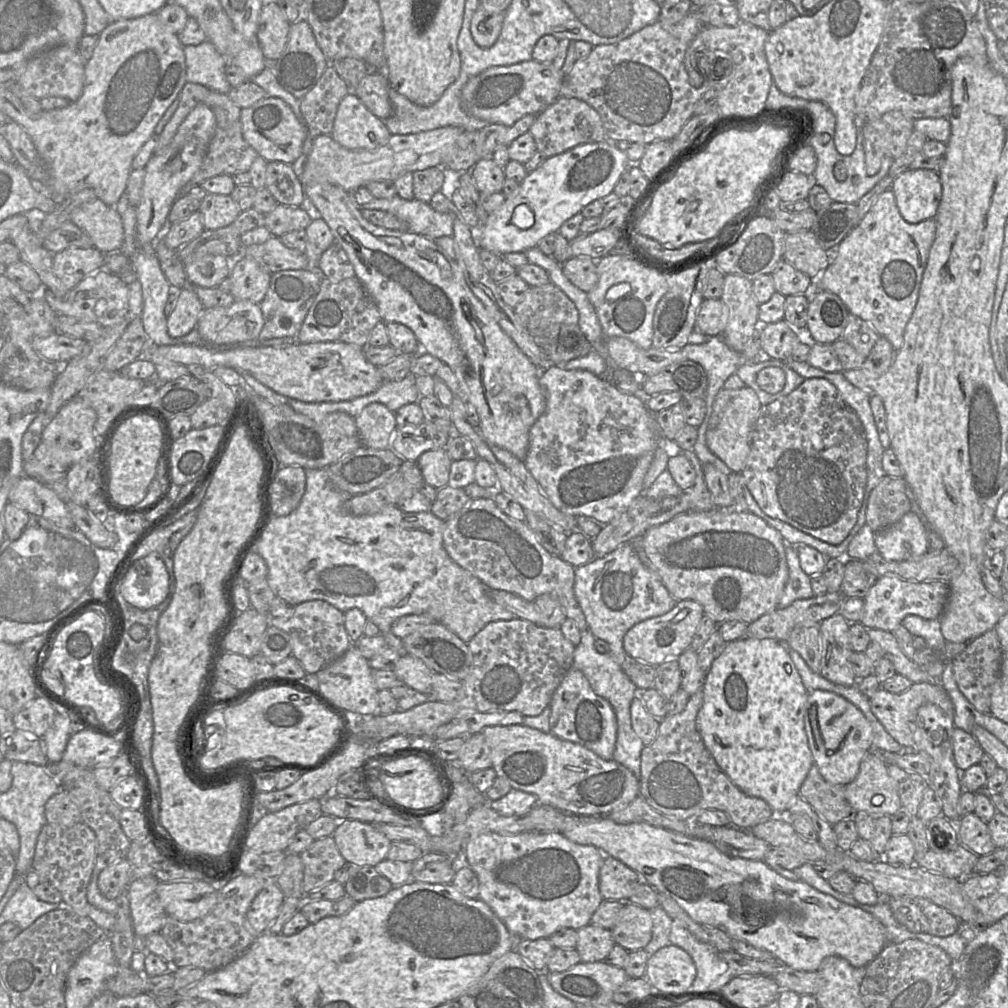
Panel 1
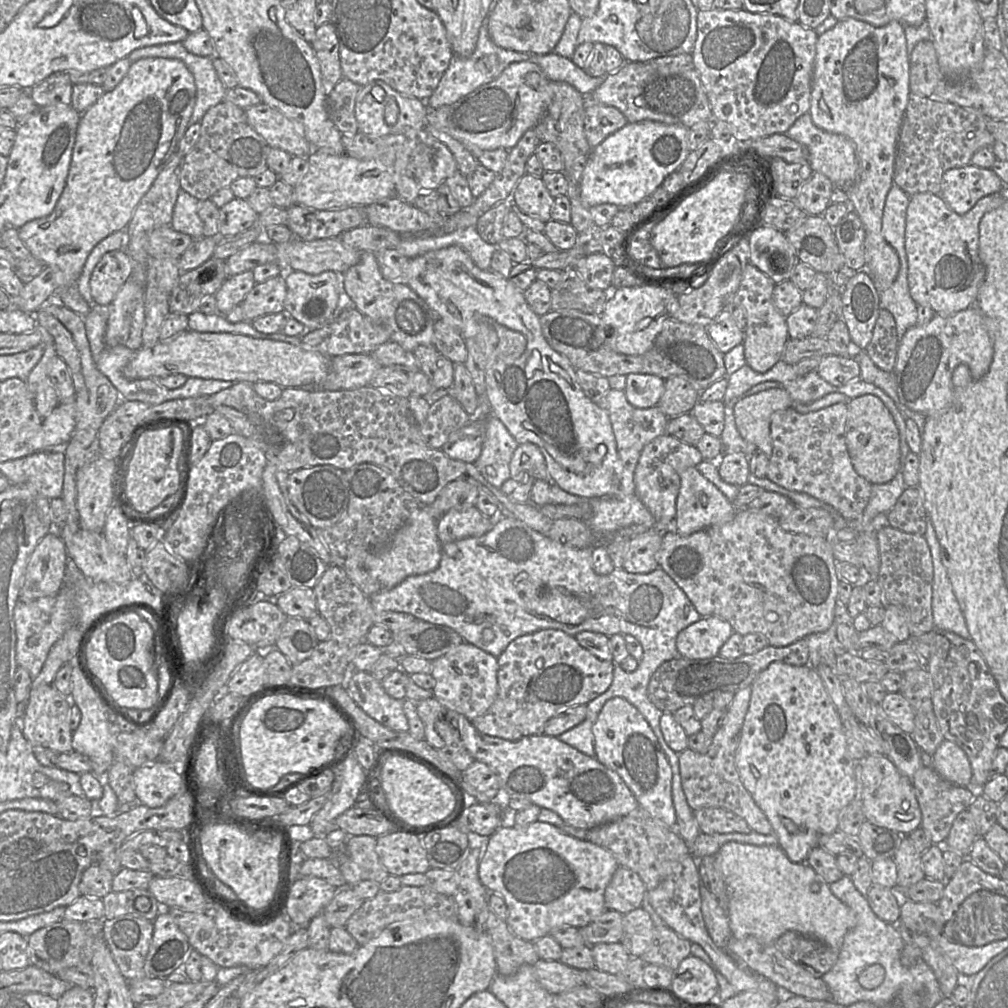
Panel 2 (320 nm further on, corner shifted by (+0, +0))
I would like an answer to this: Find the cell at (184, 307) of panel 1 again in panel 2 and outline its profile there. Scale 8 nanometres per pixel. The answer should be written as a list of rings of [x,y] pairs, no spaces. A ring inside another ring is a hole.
[[[246,271],[228,277],[214,294],[219,314],[225,314],[240,305],[245,296],[256,285],[253,272]]]

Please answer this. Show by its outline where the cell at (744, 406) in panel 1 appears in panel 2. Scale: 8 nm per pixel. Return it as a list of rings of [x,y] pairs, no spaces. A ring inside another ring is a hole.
[[[770,388],[739,397],[733,407],[737,430],[745,441],[769,457],[772,453],[771,416],[791,405],[788,392],[782,388]]]

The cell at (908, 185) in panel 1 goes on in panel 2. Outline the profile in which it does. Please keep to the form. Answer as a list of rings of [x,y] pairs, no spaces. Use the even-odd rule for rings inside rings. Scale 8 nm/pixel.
[[[968,164],[943,174],[940,196],[955,213],[963,215],[978,200],[999,193],[1004,187],[1003,181],[990,168]]]

